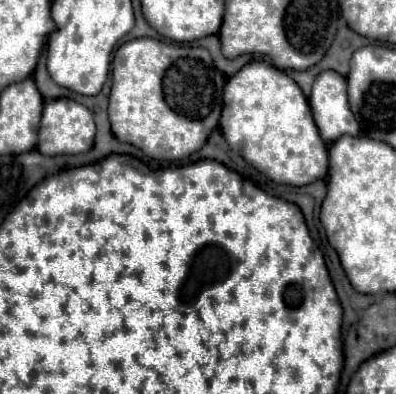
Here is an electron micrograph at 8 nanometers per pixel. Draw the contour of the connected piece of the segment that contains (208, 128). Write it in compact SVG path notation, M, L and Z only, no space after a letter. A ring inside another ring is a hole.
M137 38L121 44L113 56L113 86L109 96L109 122L113 134L127 144L137 146L153 160L181 160L197 152L207 136L217 128L225 76L211 60L209 50L197 46L181 46L167 40Z

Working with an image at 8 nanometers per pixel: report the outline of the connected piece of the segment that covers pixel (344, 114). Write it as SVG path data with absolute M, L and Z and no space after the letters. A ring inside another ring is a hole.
M327 70L315 78L309 104L325 142L335 142L343 134L359 136L359 124L347 100L347 82L337 72Z

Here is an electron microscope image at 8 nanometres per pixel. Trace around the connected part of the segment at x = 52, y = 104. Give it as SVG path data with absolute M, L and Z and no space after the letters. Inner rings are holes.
M57 98L47 100L43 110L43 120L39 128L39 144L37 150L45 156L59 156L59 154L83 154L89 152L95 138L95 120L87 106L69 100L69 98Z

